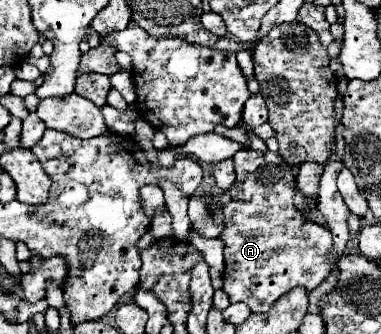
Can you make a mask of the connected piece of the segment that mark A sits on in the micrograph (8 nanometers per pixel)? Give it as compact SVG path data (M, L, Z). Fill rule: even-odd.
M242 149L234 157L234 169L236 169L236 185L232 189L226 189L218 197L218 209L224 215L224 229L218 235L218 239L224 243L224 291L230 297L230 303L244 301L252 313L268 313L270 307L276 303L278 297L288 293L290 289L302 285L308 291L316 289L326 275L330 273L336 259L326 259L332 237L330 229L316 223L304 223L300 211L294 205L294 173L290 169L292 165L284 163L280 153L272 151L254 151L254 149Z

